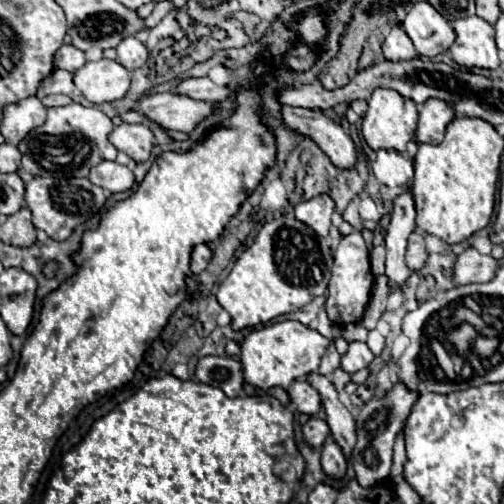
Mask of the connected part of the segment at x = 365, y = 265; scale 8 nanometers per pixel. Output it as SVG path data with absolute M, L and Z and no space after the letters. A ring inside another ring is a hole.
M353 232L341 240L341 244L335 252L335 264L333 264L331 272L333 272L333 276L329 280L329 298L325 304L331 322L335 322L339 326L359 322L365 312L365 306L369 302L371 286L375 280L371 274L371 266L369 266L369 250L365 246L361 232Z

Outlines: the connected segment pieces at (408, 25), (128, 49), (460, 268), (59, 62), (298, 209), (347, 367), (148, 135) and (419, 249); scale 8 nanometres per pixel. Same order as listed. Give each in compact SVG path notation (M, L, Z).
M417 2L401 26L421 56L443 54L455 42L455 30L429 2Z
M123 38L123 42L119 42L115 50L117 50L117 62L123 64L127 70L135 70L143 66L149 56L145 44L139 42L137 38Z
M475 248L463 250L453 266L453 282L459 284L473 284L473 282L489 282L495 276L499 262L491 256L477 252Z
M61 46L57 52L55 52L55 58L53 58L53 66L55 70L79 70L79 66L85 64L85 54L75 48L75 46Z
M319 194L311 200L305 200L295 206L295 218L311 226L319 236L327 236L331 228L331 214L335 210L335 202L327 194Z
M349 342L349 348L347 352L341 356L341 368L349 374L361 370L361 368L367 368L369 362L373 360L373 354L371 350L367 348L365 342Z
M119 124L109 134L109 142L135 162L145 162L151 154L155 136L145 124Z
M411 234L409 242L407 242L407 252L405 252L405 262L411 270L419 270L425 266L427 260L427 248L425 248L425 240L419 234Z

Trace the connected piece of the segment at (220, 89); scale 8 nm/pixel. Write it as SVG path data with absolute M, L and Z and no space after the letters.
M187 78L181 80L175 88L177 94L189 96L193 100L225 100L229 96L229 88L227 86L217 86L215 82L211 82L209 78Z

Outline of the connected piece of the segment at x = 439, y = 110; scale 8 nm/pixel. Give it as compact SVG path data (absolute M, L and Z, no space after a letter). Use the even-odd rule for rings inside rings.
M431 98L423 104L423 110L419 112L417 130L415 130L415 142L417 144L439 144L443 142L445 128L453 120L453 108L451 104Z

